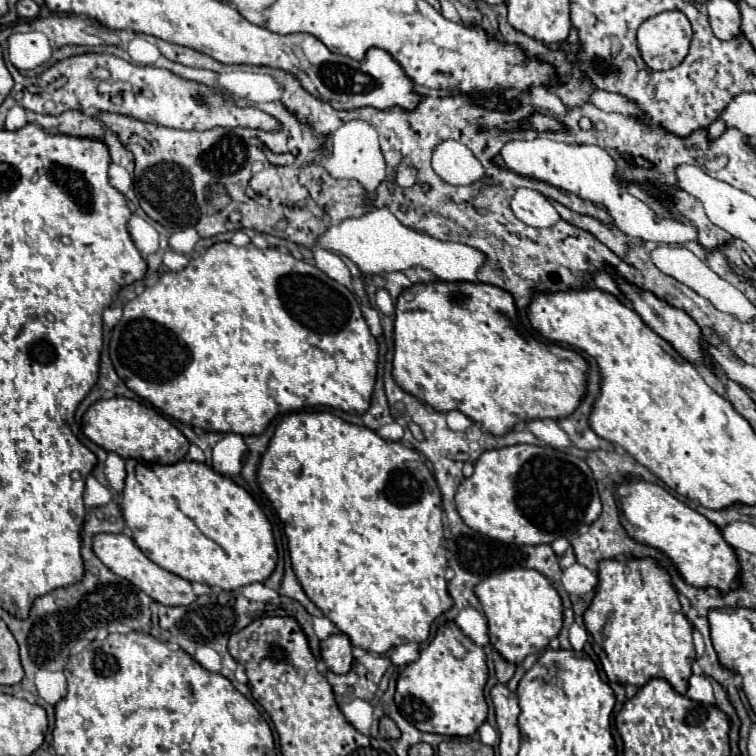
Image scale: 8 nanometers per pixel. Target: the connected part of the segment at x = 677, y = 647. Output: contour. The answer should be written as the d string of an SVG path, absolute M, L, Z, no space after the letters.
M612 559L600 563L598 577L596 597L584 613L584 623L594 639L592 647L600 657L606 677L614 683L630 683L634 687L660 677L684 695L696 653L692 625L682 613L668 573L654 559L630 559L626 563Z

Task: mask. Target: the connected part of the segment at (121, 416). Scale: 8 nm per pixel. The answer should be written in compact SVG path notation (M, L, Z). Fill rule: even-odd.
M126 397L100 399L90 405L82 417L82 431L92 443L120 455L122 459L140 459L156 465L172 465L182 461L190 447L188 439L156 409Z

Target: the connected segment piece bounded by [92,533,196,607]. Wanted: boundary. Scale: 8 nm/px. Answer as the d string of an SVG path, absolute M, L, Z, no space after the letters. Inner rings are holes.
M98 533L92 539L92 549L96 553L96 557L118 577L130 581L132 585L140 587L144 593L148 593L154 601L166 605L166 607L174 607L174 605L190 605L196 601L196 595L192 591L190 581L158 567L156 563L152 563L138 547L136 543L128 537L128 535L108 535L108 533Z

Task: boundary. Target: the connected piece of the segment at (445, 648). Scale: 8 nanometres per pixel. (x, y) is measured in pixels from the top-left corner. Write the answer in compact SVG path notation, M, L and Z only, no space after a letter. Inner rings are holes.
M454 621L438 627L436 637L420 651L418 661L408 663L396 681L396 707L416 729L440 735L472 735L486 721L488 705L484 685L488 679L486 655Z

